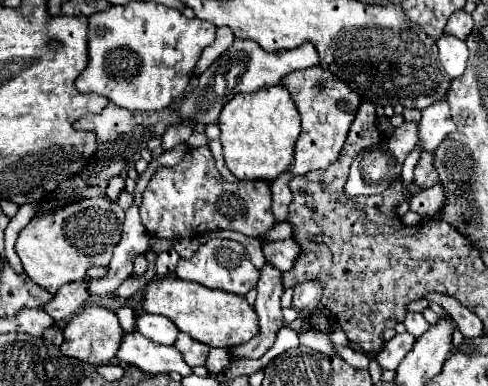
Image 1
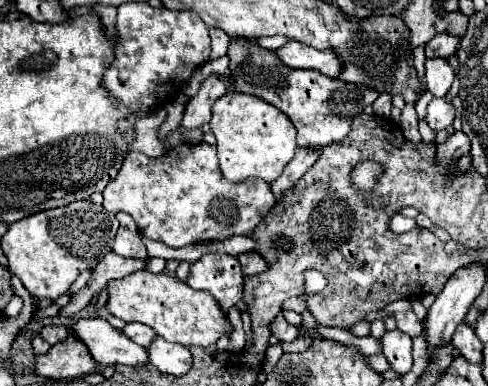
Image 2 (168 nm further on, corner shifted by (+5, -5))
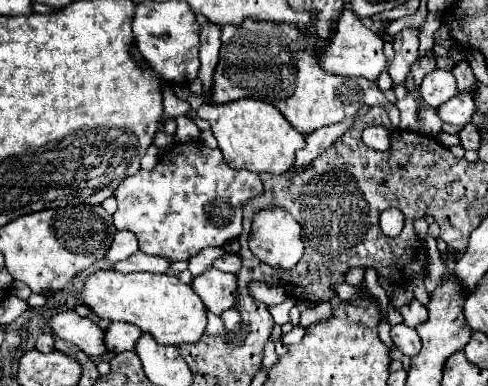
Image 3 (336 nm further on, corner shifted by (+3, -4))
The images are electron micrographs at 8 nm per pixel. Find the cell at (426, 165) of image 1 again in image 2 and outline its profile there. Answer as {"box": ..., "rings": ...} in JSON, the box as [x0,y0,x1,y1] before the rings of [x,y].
{"box":[436,132,470,164],"rings":[[[454,132],[448,136],[446,142],[438,144],[438,152],[436,152],[436,160],[440,164],[448,164],[450,160],[458,160],[460,156],[470,152],[470,140],[464,132]]]}

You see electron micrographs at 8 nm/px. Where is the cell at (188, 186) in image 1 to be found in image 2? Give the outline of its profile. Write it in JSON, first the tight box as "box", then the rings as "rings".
{"box":[104,142,276,248],"rings":[[[206,142],[180,144],[168,150],[160,158],[148,158],[138,150],[132,150],[130,156],[124,160],[124,166],[120,168],[118,176],[104,190],[104,208],[108,212],[130,214],[138,224],[138,232],[142,236],[164,242],[170,248],[182,248],[198,242],[226,240],[228,236],[234,236],[234,234],[250,236],[252,230],[270,212],[274,204],[276,204],[276,198],[270,190],[270,184],[264,180],[250,178],[246,182],[228,182],[218,166],[216,146],[210,146]]]}

